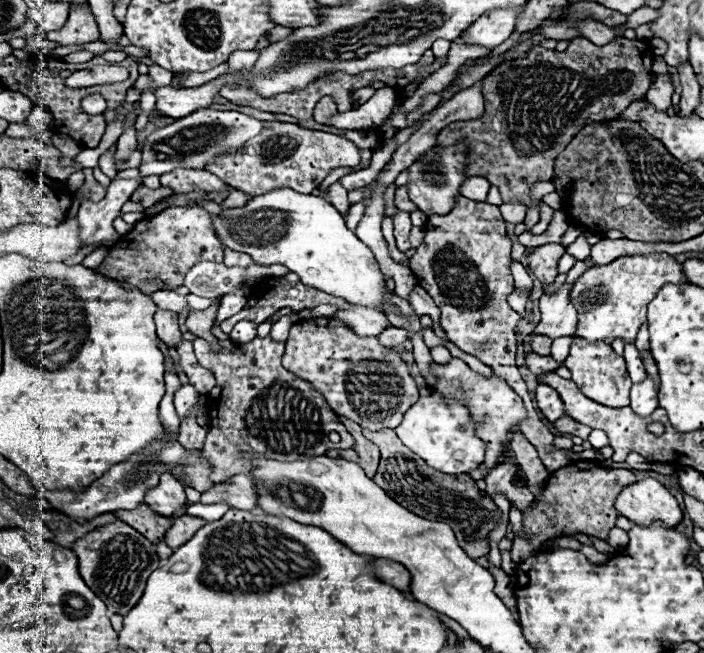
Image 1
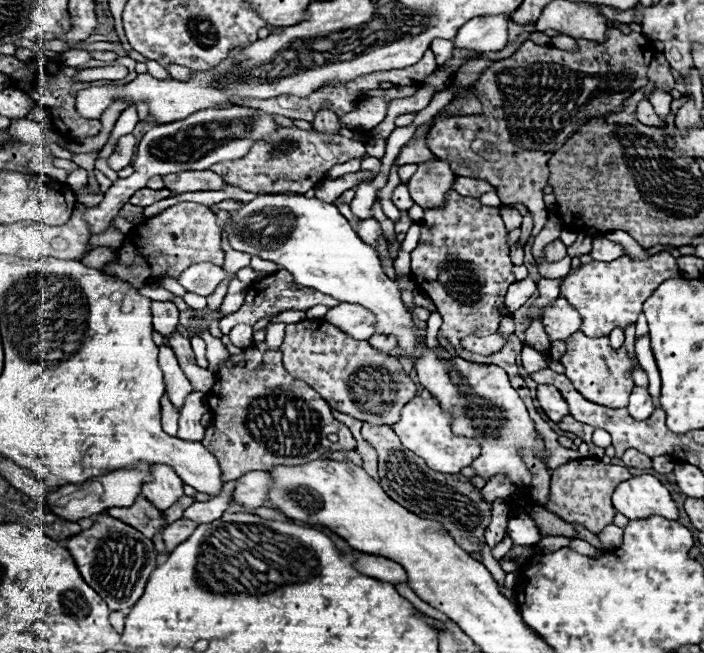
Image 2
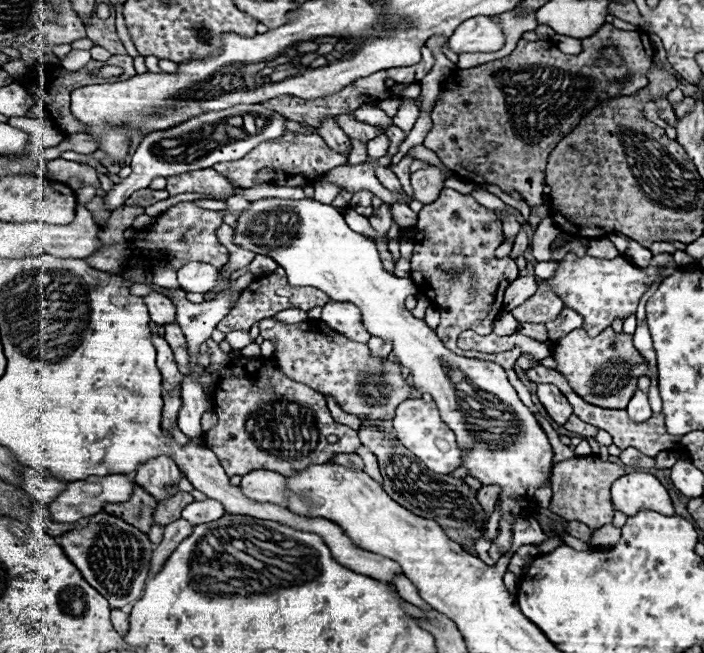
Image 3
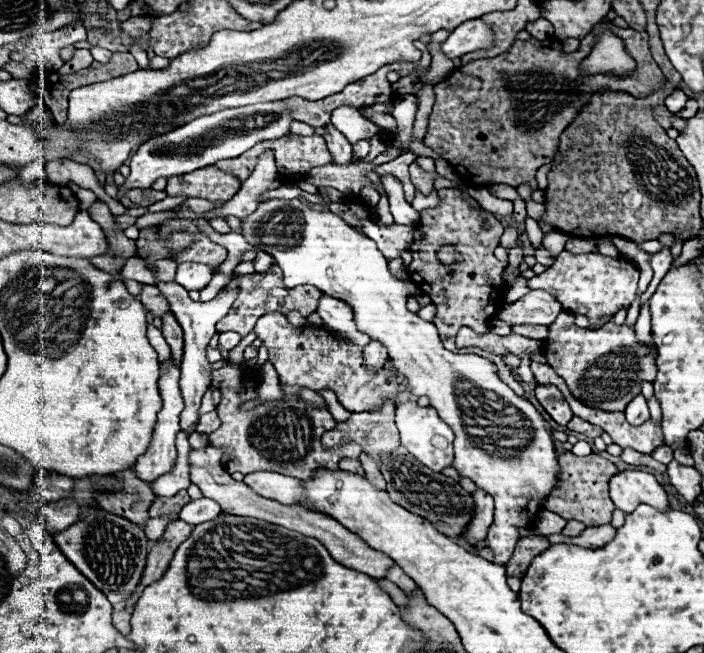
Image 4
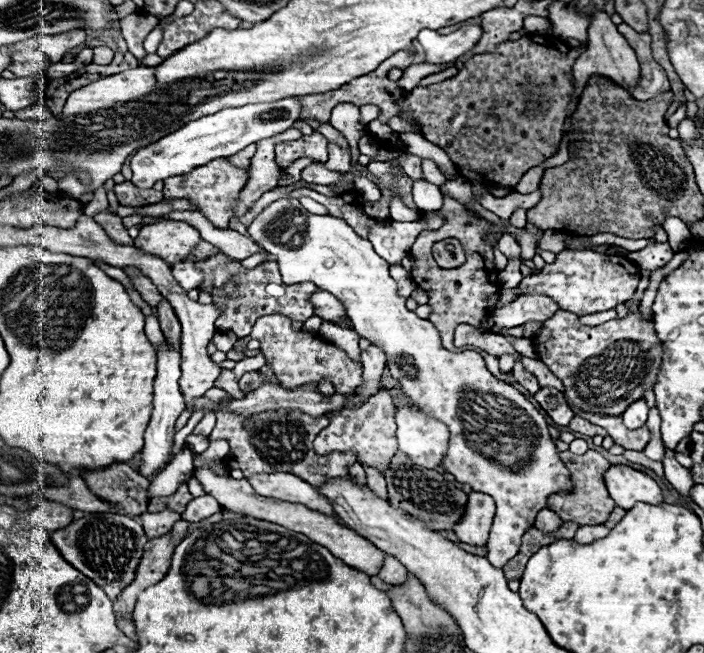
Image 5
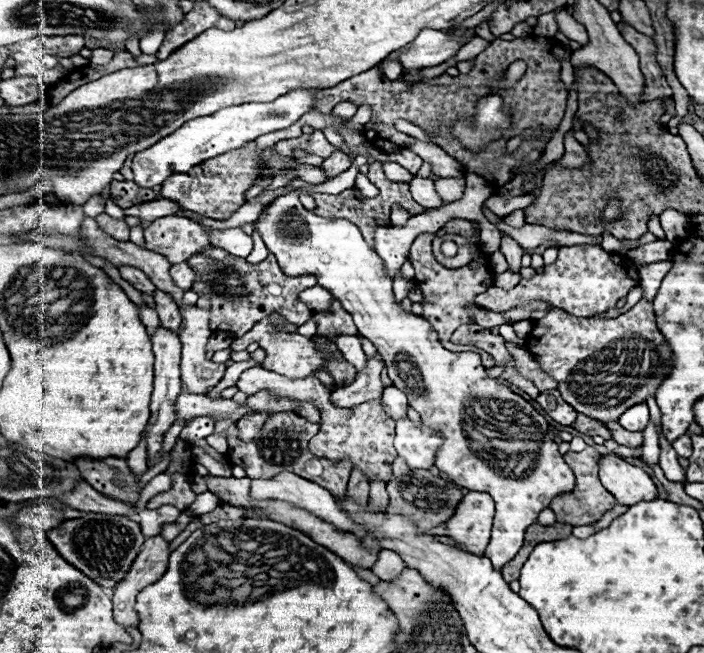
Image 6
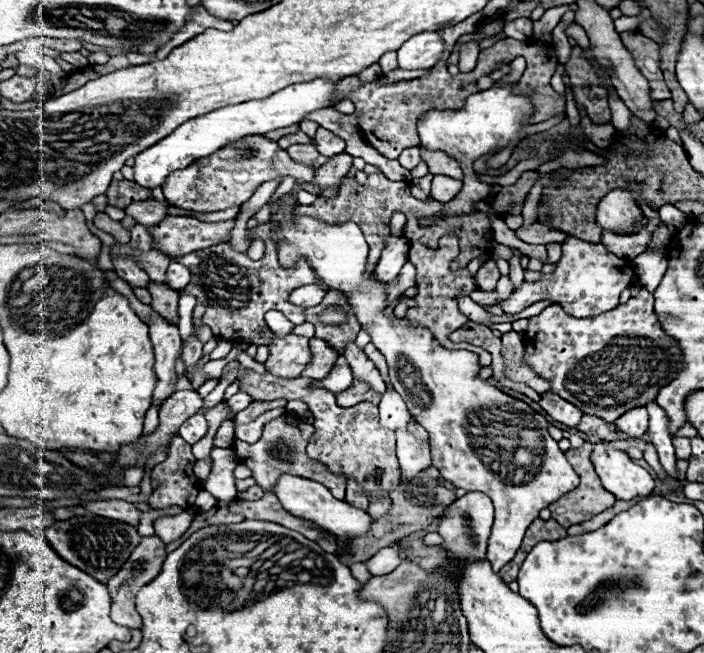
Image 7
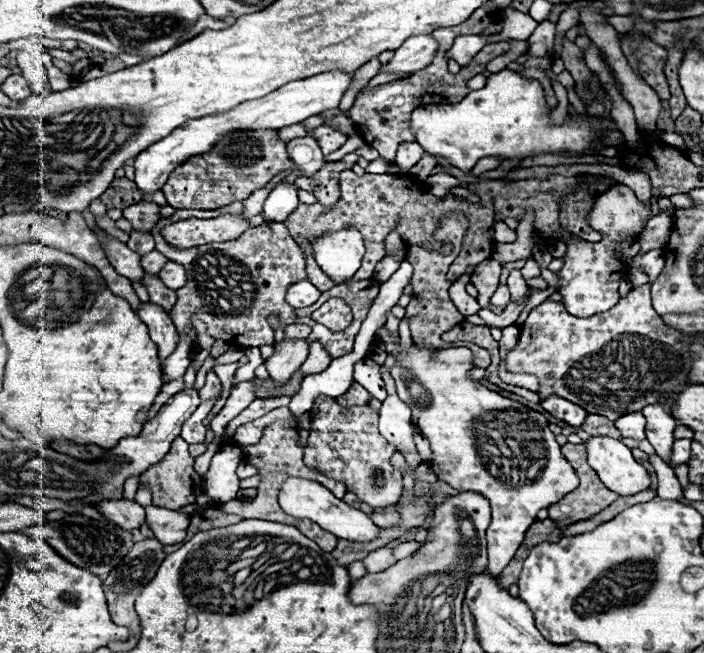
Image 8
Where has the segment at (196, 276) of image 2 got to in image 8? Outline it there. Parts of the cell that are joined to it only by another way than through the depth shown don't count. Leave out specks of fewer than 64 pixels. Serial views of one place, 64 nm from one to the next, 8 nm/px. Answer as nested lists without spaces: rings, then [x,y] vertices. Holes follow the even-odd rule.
[[[166,262],[158,274],[158,278],[172,290],[182,288],[182,284],[186,284],[186,272],[180,264],[176,262]]]

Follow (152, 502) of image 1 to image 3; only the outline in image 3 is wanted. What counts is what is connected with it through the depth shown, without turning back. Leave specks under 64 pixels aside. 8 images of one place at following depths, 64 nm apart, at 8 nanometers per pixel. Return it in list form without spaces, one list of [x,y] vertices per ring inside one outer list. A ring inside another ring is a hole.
[[[162,454],[162,456],[156,456],[152,460],[142,462],[136,470],[134,480],[146,492],[150,492],[156,500],[166,500],[166,498],[172,496],[172,494],[166,492],[166,486],[176,484],[178,478],[180,478],[180,470],[178,470],[178,466],[174,466],[172,456]]]

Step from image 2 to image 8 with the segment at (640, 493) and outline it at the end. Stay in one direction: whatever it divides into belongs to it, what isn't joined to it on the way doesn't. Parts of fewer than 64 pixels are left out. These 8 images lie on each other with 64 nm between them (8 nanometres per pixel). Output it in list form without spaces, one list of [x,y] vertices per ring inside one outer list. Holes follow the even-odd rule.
[[[592,436],[584,442],[584,446],[588,464],[612,492],[630,496],[650,488],[648,472],[634,460],[630,448],[624,446],[620,438]]]

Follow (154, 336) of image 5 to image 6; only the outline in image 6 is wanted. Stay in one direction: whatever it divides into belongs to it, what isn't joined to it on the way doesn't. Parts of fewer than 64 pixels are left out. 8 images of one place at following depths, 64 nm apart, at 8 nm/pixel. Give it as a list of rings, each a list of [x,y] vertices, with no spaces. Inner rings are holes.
[[[138,306],[138,312],[140,312],[140,320],[144,322],[148,334],[152,334],[160,326],[158,314],[154,312],[154,308],[148,308],[148,306]]]

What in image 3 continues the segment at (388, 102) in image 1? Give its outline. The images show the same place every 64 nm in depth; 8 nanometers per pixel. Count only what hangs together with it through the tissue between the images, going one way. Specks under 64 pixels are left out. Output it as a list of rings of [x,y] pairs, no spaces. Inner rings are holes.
[[[374,102],[374,104],[364,104],[364,106],[360,106],[358,110],[354,110],[354,116],[356,116],[356,120],[366,122],[366,124],[374,124],[374,126],[392,126],[392,118],[386,116],[386,114],[378,108],[376,102]]]

